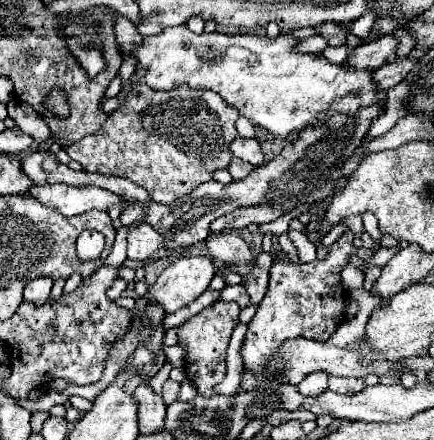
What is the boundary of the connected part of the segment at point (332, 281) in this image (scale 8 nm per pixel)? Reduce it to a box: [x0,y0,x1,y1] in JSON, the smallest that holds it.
[241,231,355,377]

